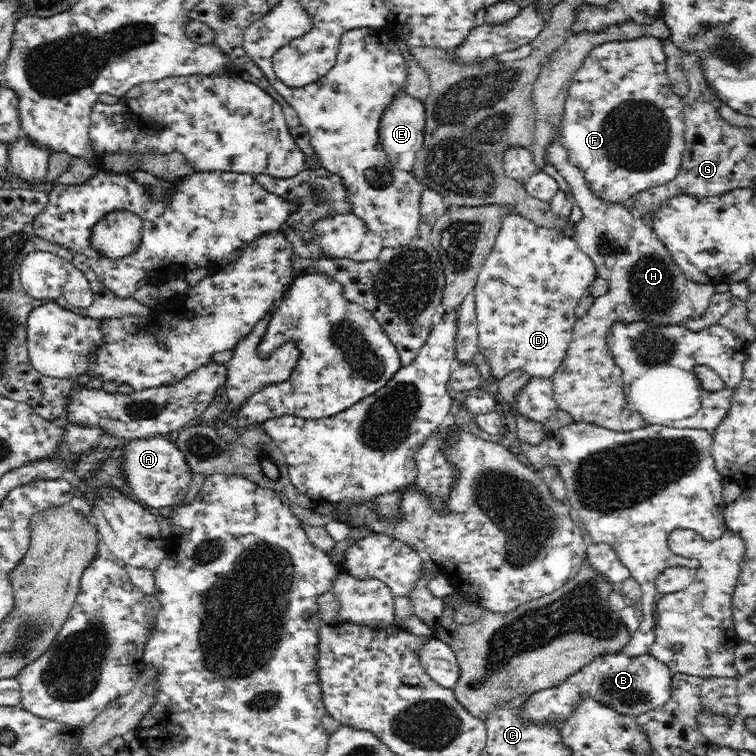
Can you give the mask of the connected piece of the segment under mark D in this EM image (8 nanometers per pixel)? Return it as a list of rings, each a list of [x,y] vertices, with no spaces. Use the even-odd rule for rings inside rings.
[[[510,216],[504,222],[504,228],[495,242],[492,252],[487,256],[486,262],[480,269],[477,283],[475,284],[476,297],[476,312],[477,312],[477,327],[479,332],[479,350],[483,357],[487,369],[489,370],[489,377],[496,382],[502,380],[514,372],[522,372],[528,374],[531,378],[542,378],[543,380],[551,379],[554,374],[561,368],[564,358],[566,358],[574,325],[578,318],[576,318],[576,308],[582,296],[588,294],[588,287],[592,286],[592,282],[600,277],[595,267],[594,261],[590,258],[586,251],[572,238],[566,236],[562,232],[555,229],[547,228],[547,226],[536,225],[530,218],[523,216]]]

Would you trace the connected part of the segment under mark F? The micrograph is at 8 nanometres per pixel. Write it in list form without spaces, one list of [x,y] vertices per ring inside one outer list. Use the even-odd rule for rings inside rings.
[[[646,35],[631,41],[603,42],[584,56],[568,84],[558,140],[566,149],[570,165],[582,171],[594,196],[610,205],[622,205],[640,191],[664,185],[678,176],[684,150],[681,100],[672,90],[660,38]]]

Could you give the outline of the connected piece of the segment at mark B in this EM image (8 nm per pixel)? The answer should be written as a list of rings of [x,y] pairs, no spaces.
[[[621,652],[609,657],[596,658],[588,666],[569,677],[566,683],[554,689],[546,689],[534,695],[525,708],[525,714],[533,720],[542,718],[568,718],[568,712],[582,694],[591,694],[594,698],[613,706],[618,712],[634,717],[650,708],[662,706],[670,698],[671,668],[653,655],[636,660],[629,659]]]

